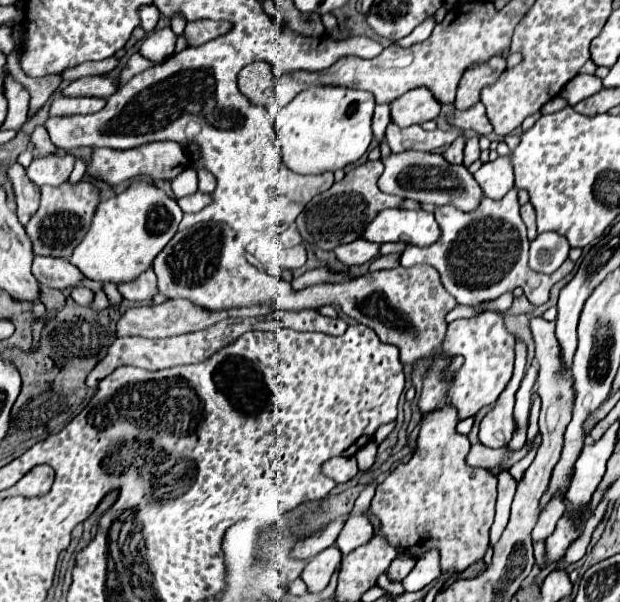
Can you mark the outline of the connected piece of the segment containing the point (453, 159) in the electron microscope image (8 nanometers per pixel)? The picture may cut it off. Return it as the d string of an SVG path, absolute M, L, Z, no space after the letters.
M465 135L457 137L457 139L449 145L449 149L445 149L443 157L445 157L449 163L463 163L463 149L465 149L465 141L467 141Z

